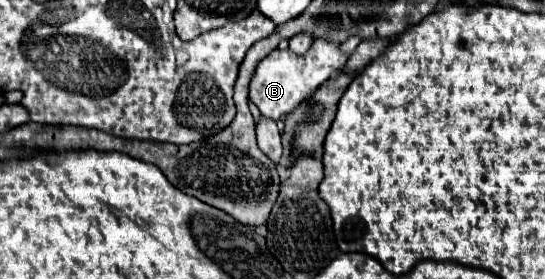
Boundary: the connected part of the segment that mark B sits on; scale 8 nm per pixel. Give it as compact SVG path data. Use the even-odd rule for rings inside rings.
M315 39L313 47L309 47L305 55L297 55L291 49L287 51L275 49L257 65L255 75L251 79L249 99L257 105L261 115L279 121L279 117L291 113L301 101L305 101L313 91L317 91L317 87L325 83L333 73L343 71L349 55L341 53L339 45L341 43L329 39Z

